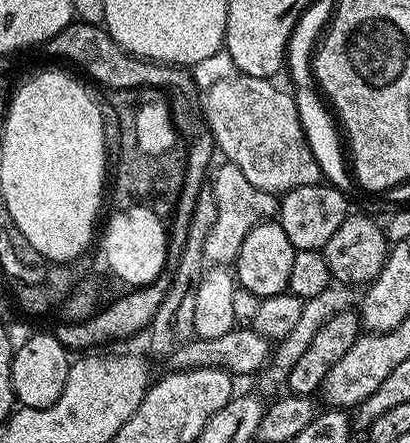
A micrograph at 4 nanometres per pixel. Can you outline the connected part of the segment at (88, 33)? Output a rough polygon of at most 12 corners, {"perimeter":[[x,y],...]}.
{"perimeter":[[72,21],[45,44],[111,92],[181,82],[169,64],[121,56],[103,26]]}

